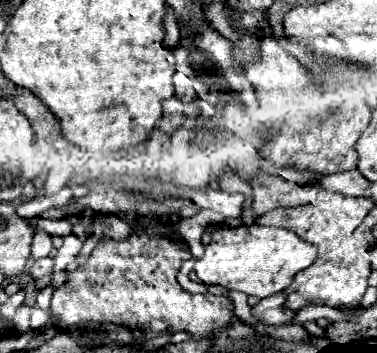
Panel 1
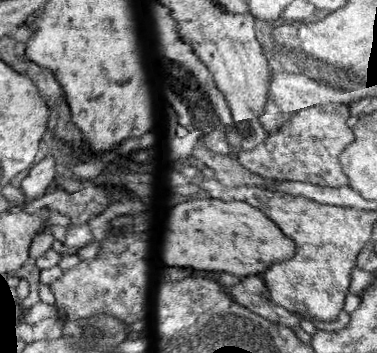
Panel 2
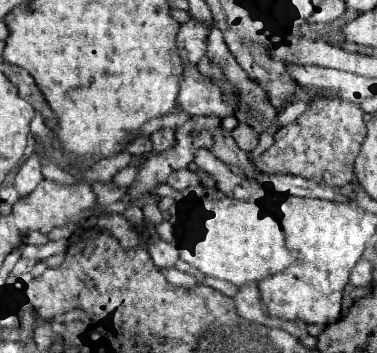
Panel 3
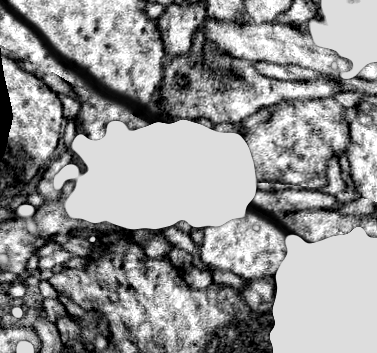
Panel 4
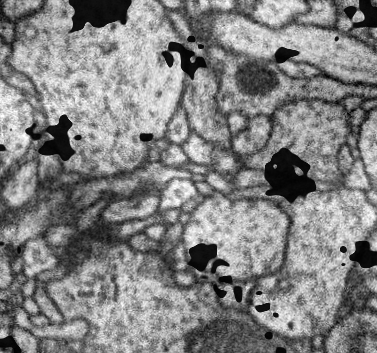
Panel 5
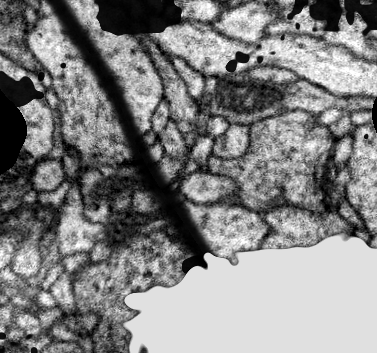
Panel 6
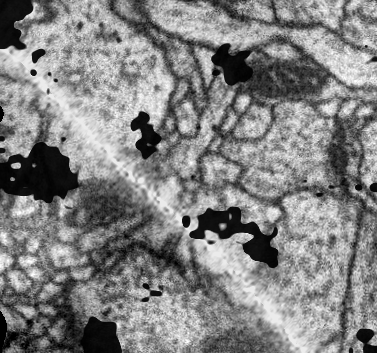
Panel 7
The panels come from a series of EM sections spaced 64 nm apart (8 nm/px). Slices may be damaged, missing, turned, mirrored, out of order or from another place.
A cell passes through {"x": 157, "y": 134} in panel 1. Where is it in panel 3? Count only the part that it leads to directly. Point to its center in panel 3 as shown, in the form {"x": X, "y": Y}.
{"x": 163, "y": 140}

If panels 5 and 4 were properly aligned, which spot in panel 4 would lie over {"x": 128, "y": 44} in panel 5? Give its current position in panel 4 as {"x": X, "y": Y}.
{"x": 99, "y": 48}

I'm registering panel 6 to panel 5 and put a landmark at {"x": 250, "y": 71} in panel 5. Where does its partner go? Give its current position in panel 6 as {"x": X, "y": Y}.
{"x": 227, "y": 85}

